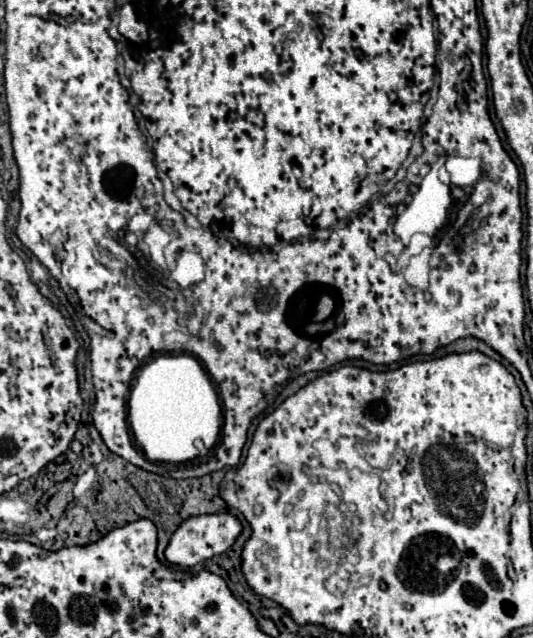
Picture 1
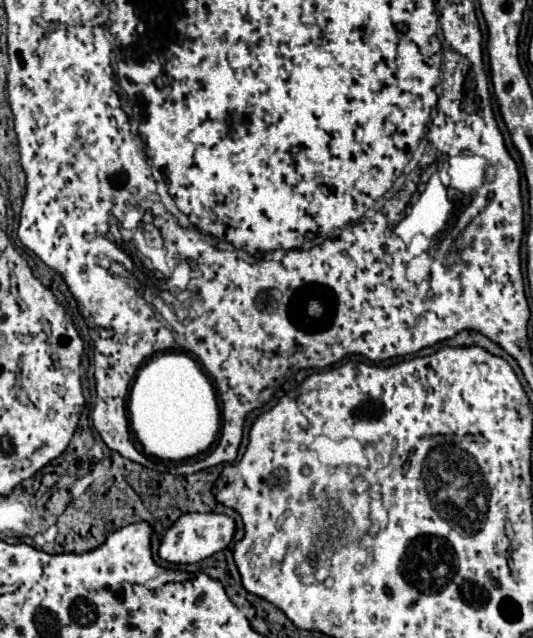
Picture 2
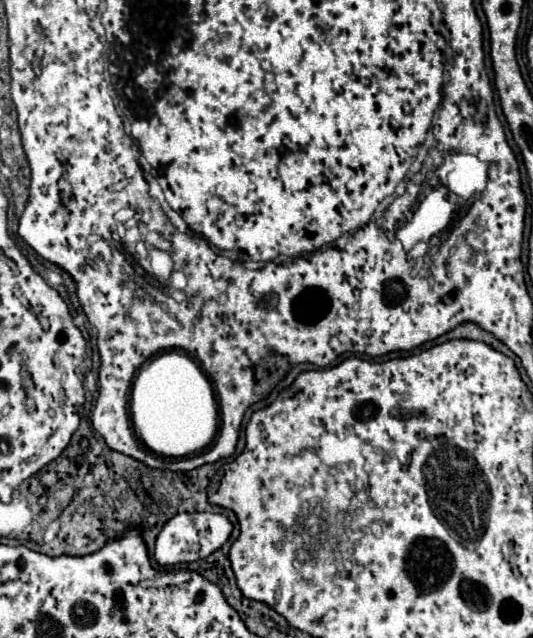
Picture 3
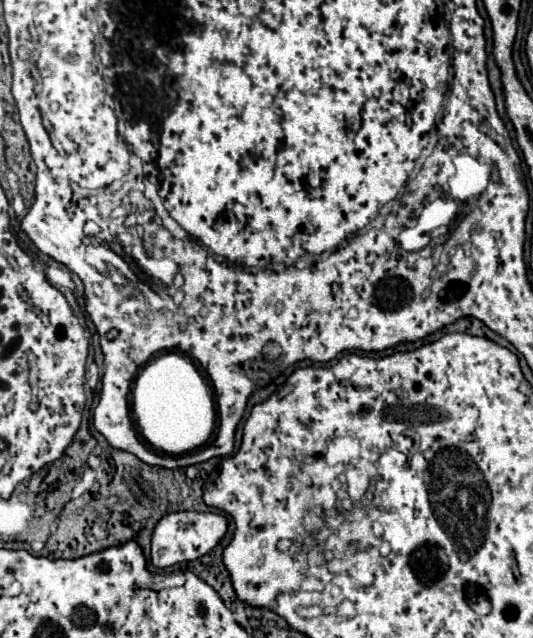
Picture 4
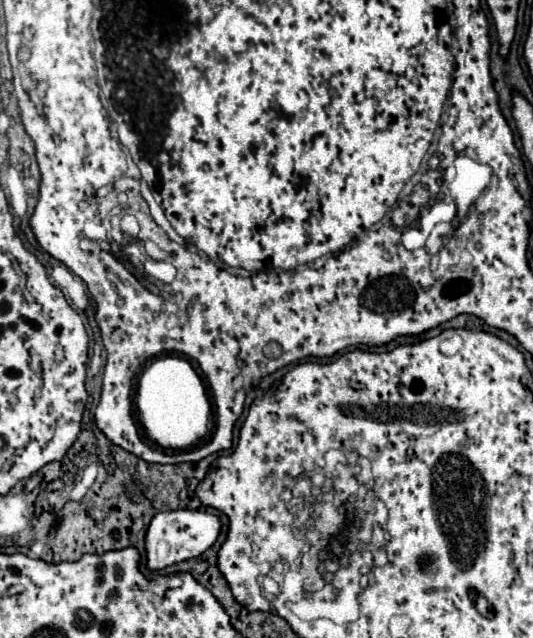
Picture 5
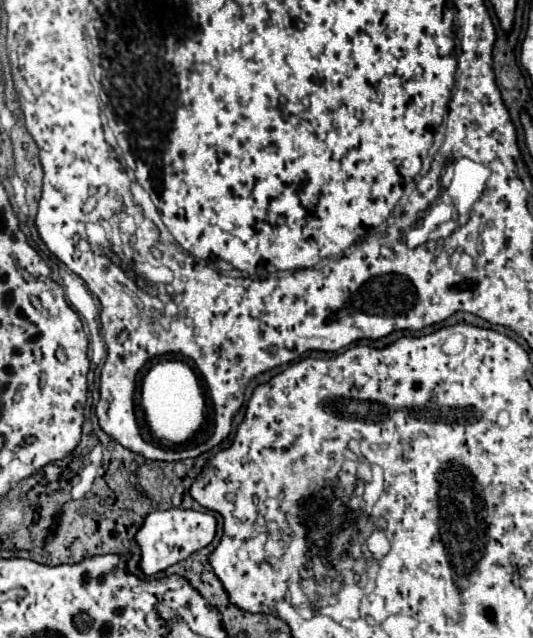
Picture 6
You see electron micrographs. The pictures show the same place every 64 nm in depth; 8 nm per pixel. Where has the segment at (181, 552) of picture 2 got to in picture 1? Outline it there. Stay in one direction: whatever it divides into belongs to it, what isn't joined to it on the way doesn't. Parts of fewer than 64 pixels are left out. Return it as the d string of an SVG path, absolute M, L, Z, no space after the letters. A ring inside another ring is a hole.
M227 511L190 517L172 534L172 538L164 550L164 556L168 562L178 564L178 566L194 566L198 562L204 562L204 560L228 550L234 544L234 540L238 538L240 530L242 530L240 522Z

